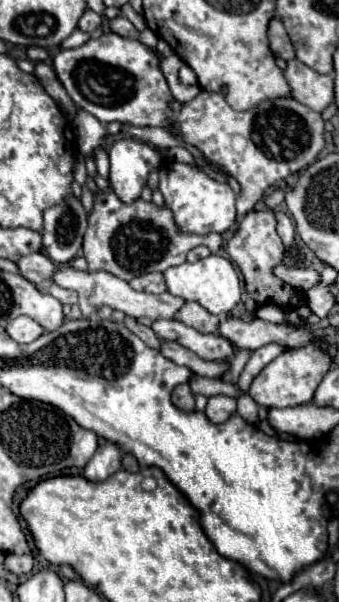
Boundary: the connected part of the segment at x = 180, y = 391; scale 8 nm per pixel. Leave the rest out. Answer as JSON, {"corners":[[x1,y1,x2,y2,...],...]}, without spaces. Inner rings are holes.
{"corners":[[182,383,182,385,174,387,174,391,172,391,172,403,178,409,184,409,184,411,192,411,194,409,194,395,192,395,188,383]]}

